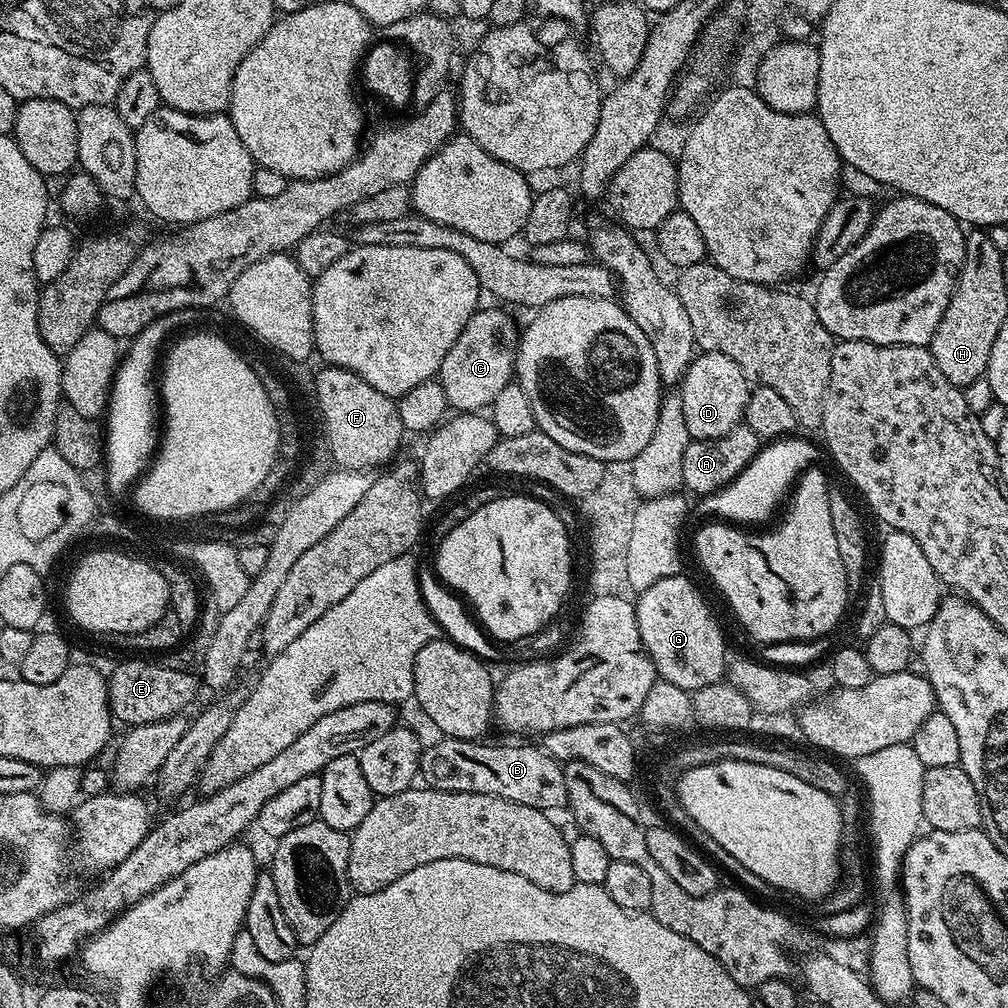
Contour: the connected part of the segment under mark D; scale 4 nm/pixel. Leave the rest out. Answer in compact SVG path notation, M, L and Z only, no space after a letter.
M700 352L686 370L683 380L678 385L678 394L682 398L682 414L686 418L686 430L690 430L693 440L713 440L730 434L736 424L741 423L746 410L750 382L738 370L738 362L726 358L726 354L717 352Z

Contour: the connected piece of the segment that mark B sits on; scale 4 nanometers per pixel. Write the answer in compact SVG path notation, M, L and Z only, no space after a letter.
M440 738L437 744L432 744L423 749L420 754L419 775L423 783L429 788L437 788L443 792L461 792L462 794L490 794L494 798L506 798L510 802L518 802L522 806L534 806L541 810L553 810L552 808L564 808L568 802L568 791L566 790L566 778L561 761L553 758L549 752L545 752L543 747L532 744L484 744L488 742L477 742L475 740L453 740L451 738Z

